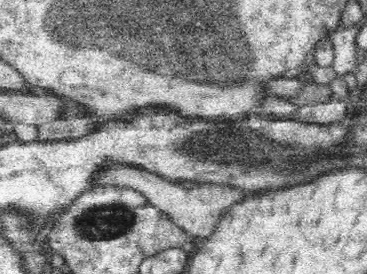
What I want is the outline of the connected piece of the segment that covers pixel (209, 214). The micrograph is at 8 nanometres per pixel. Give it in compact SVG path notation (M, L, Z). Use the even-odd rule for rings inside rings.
M109 165L97 175L97 185L113 184L115 186L125 186L147 197L153 206L164 211L172 222L180 227L191 239L202 241L212 235L216 224L223 219L223 213L229 207L235 207L237 203L244 200L246 192L240 189L233 189L228 185L197 185L194 188L184 188L180 184L174 184L162 177L137 169L136 167L124 167L124 165Z

